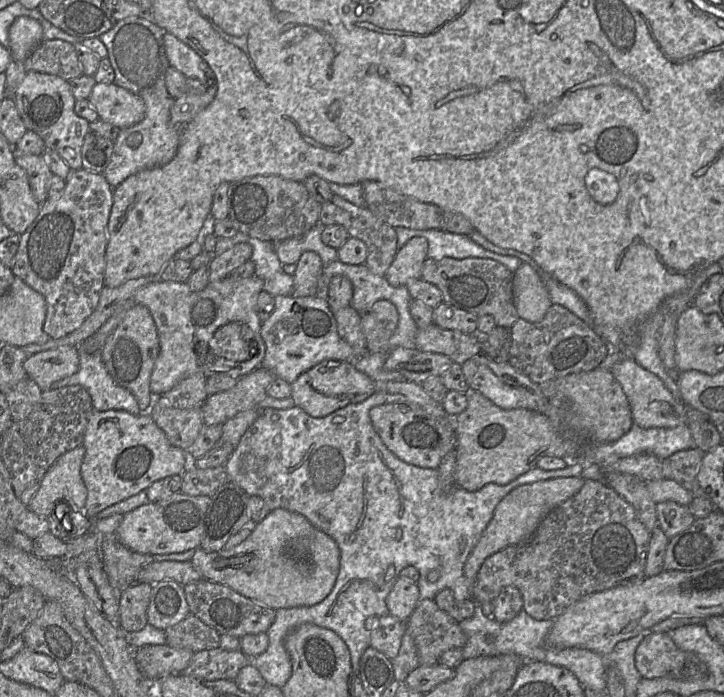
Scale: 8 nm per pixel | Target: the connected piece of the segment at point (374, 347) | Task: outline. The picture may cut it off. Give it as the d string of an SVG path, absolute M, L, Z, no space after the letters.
M378 300L360 317L366 353L388 352L388 341L398 324L395 306L387 300Z

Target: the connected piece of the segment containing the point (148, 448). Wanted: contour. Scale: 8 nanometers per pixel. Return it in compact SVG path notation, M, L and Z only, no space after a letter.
M92 410L88 416L82 445L85 447L85 455L80 474L87 488L83 514L92 522L90 530L93 529L93 522L101 510L147 489L155 481L172 475L183 475L189 467L188 451L171 445L150 415L134 415L122 410Z

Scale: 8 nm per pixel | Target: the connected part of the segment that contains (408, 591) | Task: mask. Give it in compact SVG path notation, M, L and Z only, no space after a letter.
M399 577L390 591L386 603L389 614L407 622L420 602L417 582Z

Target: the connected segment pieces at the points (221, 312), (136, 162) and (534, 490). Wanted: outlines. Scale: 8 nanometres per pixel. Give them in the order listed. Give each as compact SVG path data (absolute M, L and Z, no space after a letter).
M229 275L220 281L209 282L201 291L192 291L186 282L156 279L137 290L133 297L85 342L84 347L88 352L101 352L106 340L121 323L125 312L134 305L145 306L155 322L160 344L150 377L150 391L153 395L162 395L199 371L204 372L207 378L213 375L206 369L206 360L203 359L203 353L208 351L208 342L219 327L229 322L241 322L249 328L250 337L257 340L259 350L250 359L233 362L234 366L229 366L232 369L222 372L241 377L259 368L265 356L266 347L260 334L262 321L257 314L257 299L263 288L263 280L255 275L240 279Z
M142 14L118 21L109 31L99 36L108 50L107 57L115 72L114 83L141 97L145 103L144 118L131 127L121 129L115 140L111 162L103 173L113 189L133 174L169 163L177 153L182 125L172 124L170 120L174 98L168 93L165 84L165 73L170 67L164 46L165 33L149 14Z
M582 477L555 478L519 486L505 496L497 505L491 521L465 562L464 573L470 586L475 583L477 574L488 557L506 547L526 543L545 516L578 493L584 482Z

